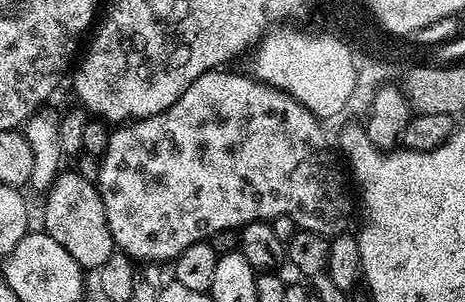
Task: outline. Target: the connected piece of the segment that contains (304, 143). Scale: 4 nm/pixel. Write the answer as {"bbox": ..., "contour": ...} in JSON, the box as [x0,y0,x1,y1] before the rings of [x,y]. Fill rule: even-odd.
{"bbox":[97,71,351,262],"contour":[[[212,71],[193,79],[189,87],[177,99],[173,107],[166,113],[158,113],[146,119],[136,119],[123,123],[110,134],[107,150],[104,151],[99,165],[97,188],[104,201],[104,211],[107,216],[108,229],[114,241],[114,248],[120,253],[126,253],[136,262],[167,261],[174,262],[187,247],[193,247],[199,241],[207,241],[218,232],[227,230],[239,231],[244,225],[252,225],[255,221],[271,223],[276,219],[290,219],[300,230],[309,233],[320,233],[322,237],[338,237],[348,228],[347,220],[351,217],[351,201],[343,190],[343,181],[339,178],[339,169],[331,158],[331,149],[327,146],[327,137],[323,134],[320,118],[311,114],[300,101],[295,101],[280,89],[272,85],[264,85],[254,76],[242,77],[239,73],[223,73],[227,71]]]}

